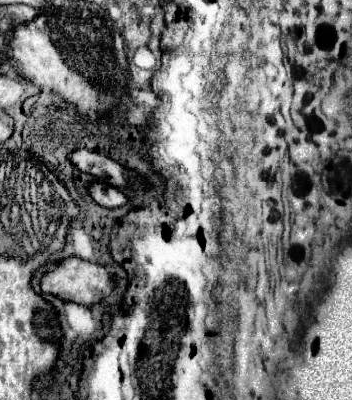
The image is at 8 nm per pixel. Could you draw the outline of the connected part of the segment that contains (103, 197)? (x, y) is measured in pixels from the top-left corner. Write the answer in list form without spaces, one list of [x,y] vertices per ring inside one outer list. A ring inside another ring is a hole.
[[[93,182],[89,184],[87,192],[91,194],[91,198],[99,204],[99,206],[105,206],[105,208],[117,208],[117,206],[123,206],[127,202],[125,194],[105,182]]]

